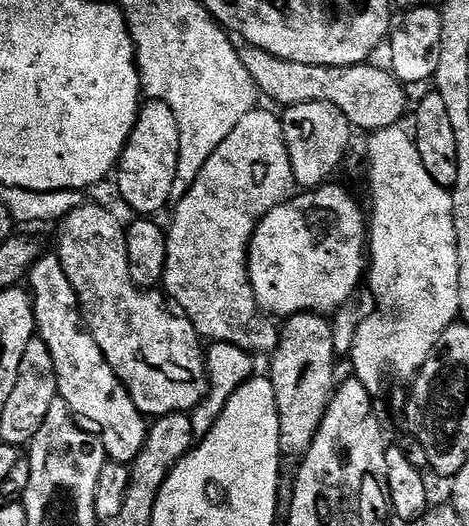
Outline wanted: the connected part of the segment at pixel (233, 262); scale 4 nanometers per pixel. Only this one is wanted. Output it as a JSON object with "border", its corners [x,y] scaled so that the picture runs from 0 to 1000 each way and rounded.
{"border":[[[548,205],[537,209],[525,221],[516,221],[516,228],[507,228],[507,243],[499,243],[499,251],[490,251],[490,259],[482,259],[482,266],[473,266],[473,274],[465,274],[465,281],[456,281],[456,297],[448,297],[448,304],[439,304],[439,312],[431,319],[431,327],[422,327],[422,342],[414,342],[414,350],[405,357],[405,365],[397,365],[397,373],[388,373],[375,386],[375,401],[367,407],[367,432],[356,432],[358,462],[354,464],[354,510],[350,511],[348,549],[358,549],[358,559],[377,574],[382,587],[394,605],[407,608],[418,620],[418,627],[426,633],[429,644],[441,646],[446,652],[480,650],[482,654],[505,656],[507,662],[535,669],[539,675],[571,673],[597,650],[597,660],[588,665],[588,675],[580,681],[580,705],[576,717],[580,736],[584,738],[584,753],[593,768],[593,806],[597,808],[597,861],[608,873],[631,871],[646,873],[650,859],[661,852],[661,844],[670,837],[670,829],[678,821],[678,814],[687,806],[687,798],[699,781],[699,770],[708,759],[708,751],[721,732],[721,717],[716,719],[716,686],[721,675],[712,662],[712,631],[708,629],[708,614],[689,597],[625,597],[620,605],[603,614],[606,629],[599,631],[591,614],[582,610],[574,599],[557,593],[546,580],[546,565],[537,553],[537,536],[529,529],[529,470],[537,466],[537,451],[550,433],[550,426],[582,399],[601,388],[610,388],[635,367],[631,337],[627,335],[627,319],[618,312],[618,289],[610,281],[610,266],[606,264],[606,236],[595,215],[578,217],[571,209]]]}

